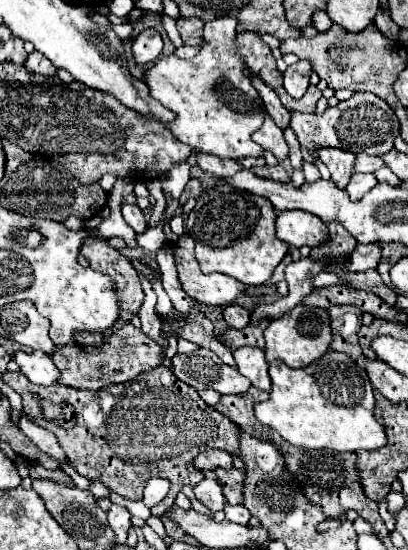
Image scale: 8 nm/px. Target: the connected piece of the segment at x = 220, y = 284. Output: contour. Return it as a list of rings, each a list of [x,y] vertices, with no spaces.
[[[181,235],[177,245],[173,245],[175,265],[185,293],[195,301],[207,305],[221,305],[221,307],[233,303],[239,295],[243,295],[245,285],[237,283],[237,279],[221,273],[209,273],[209,275],[201,273],[199,263],[193,255],[191,241],[193,239],[189,235]]]

